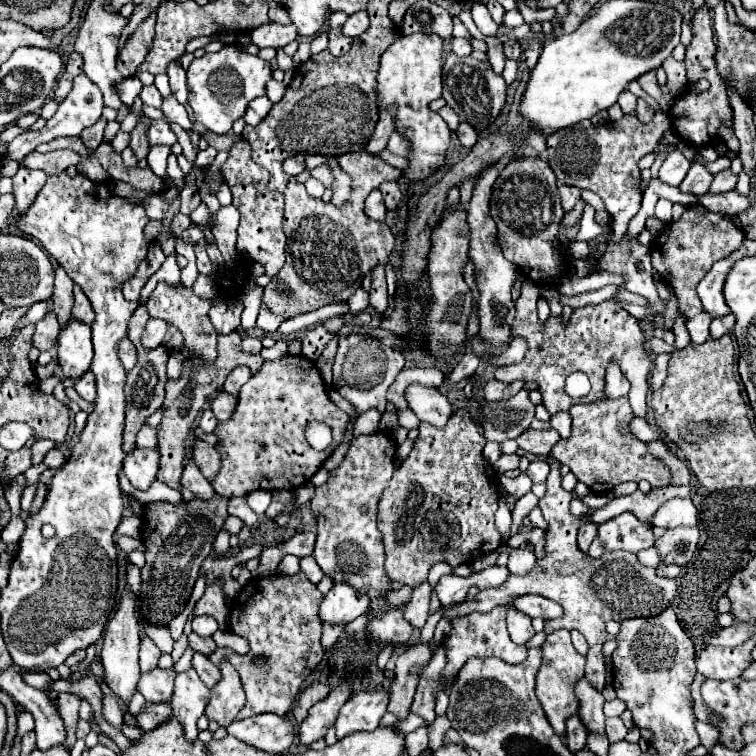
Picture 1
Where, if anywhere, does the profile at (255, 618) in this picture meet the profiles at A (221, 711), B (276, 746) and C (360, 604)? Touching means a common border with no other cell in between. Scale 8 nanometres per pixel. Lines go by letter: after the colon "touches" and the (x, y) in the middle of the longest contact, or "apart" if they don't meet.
A: touches (240, 683)
B: touches (262, 713)
C: touches (318, 610)

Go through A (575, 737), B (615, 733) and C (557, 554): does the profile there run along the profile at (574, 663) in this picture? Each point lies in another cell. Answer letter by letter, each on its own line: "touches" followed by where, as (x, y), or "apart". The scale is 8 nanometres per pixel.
A: touches (565, 723)
B: apart
C: touches (559, 629)

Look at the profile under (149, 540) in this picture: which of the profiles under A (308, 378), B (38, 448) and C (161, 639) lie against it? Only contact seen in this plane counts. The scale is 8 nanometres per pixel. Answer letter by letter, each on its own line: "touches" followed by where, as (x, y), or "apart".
A: touches (222, 496)
B: apart
C: touches (158, 624)

